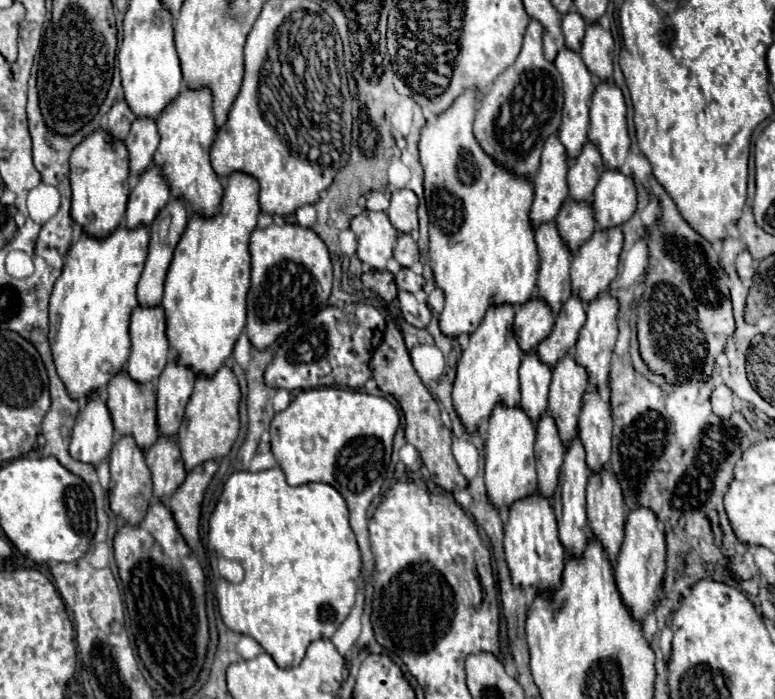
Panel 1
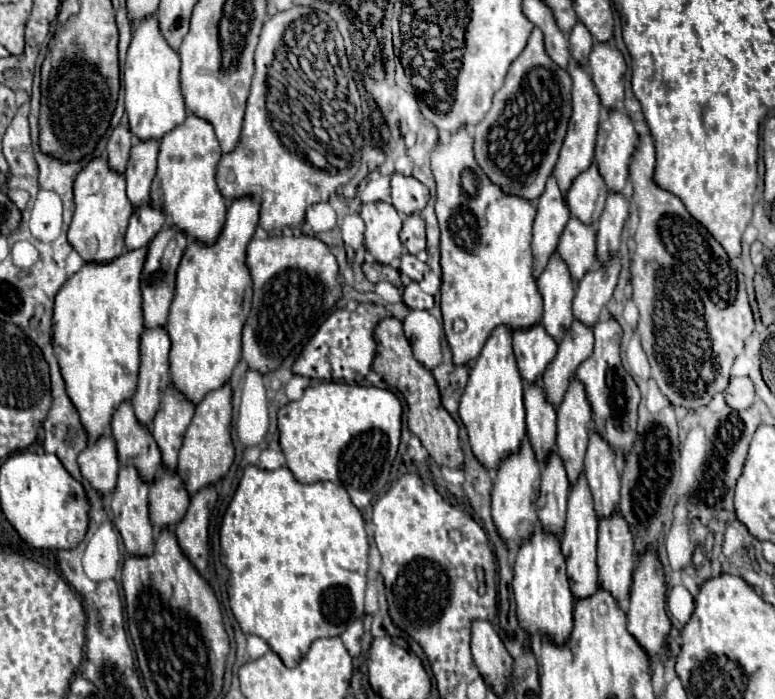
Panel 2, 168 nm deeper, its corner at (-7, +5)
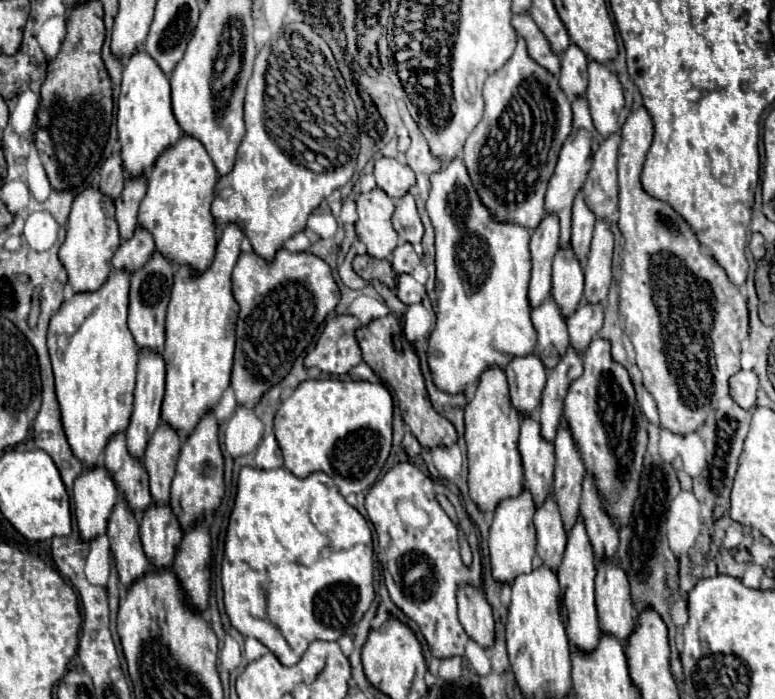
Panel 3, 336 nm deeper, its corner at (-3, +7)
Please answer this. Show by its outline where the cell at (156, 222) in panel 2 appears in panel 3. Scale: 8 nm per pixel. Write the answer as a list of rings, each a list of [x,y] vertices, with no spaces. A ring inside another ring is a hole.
[[[137,228],[131,240],[121,242],[111,264],[115,270],[133,274],[135,270],[139,270],[147,264],[147,260],[153,256],[153,252],[155,252],[155,244],[153,244],[151,234],[143,228]]]

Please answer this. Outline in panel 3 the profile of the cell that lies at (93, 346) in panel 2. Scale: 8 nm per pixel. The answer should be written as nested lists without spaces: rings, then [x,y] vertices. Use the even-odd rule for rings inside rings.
[[[113,270],[97,292],[75,294],[49,324],[49,332],[57,338],[57,342],[47,342],[47,348],[61,406],[61,424],[73,456],[87,468],[99,464],[109,438],[125,432],[131,418],[139,348],[127,328],[127,296],[129,274]]]

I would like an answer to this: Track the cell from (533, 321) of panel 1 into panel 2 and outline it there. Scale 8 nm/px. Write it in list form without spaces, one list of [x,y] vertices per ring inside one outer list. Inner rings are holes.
[[[535,324],[513,332],[513,350],[523,380],[537,382],[547,364],[555,358],[557,342],[547,334],[543,324]]]

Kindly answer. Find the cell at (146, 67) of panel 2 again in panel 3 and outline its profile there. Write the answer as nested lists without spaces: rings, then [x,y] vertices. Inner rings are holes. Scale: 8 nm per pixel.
[[[143,50],[135,52],[123,68],[121,94],[117,102],[117,132],[121,142],[123,168],[131,178],[143,176],[149,168],[153,168],[155,160],[181,138],[181,128],[171,110],[169,78]]]

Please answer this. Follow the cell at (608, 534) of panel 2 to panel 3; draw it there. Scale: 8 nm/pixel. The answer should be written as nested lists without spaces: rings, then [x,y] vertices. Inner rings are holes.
[[[603,560],[597,566],[595,602],[601,632],[617,640],[627,640],[631,628],[635,628],[637,612],[631,602],[627,576],[613,560]]]

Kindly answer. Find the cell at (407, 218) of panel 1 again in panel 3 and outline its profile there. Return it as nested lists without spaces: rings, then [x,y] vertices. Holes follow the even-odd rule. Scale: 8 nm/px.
[[[379,158],[375,160],[373,176],[379,188],[383,188],[391,198],[401,198],[409,192],[409,188],[415,184],[415,174],[409,166],[397,162],[395,158]]]

